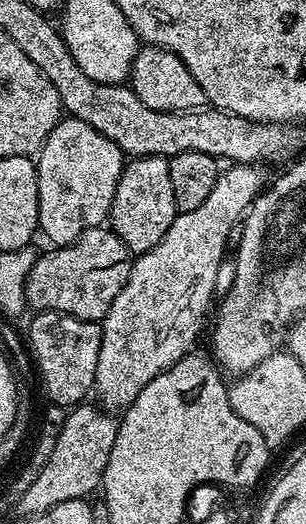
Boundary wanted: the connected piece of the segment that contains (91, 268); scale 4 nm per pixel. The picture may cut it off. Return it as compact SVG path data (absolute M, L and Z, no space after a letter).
M89 228L74 244L63 244L41 252L31 266L31 274L25 283L25 302L37 312L62 312L80 320L105 319L111 302L131 274L135 256L112 228Z

